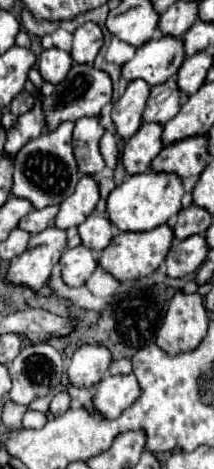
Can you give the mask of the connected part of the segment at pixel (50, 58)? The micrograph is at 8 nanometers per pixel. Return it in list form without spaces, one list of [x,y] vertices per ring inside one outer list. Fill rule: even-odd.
[[[57,47],[43,49],[43,53],[39,55],[39,71],[43,79],[53,85],[57,85],[59,81],[63,81],[63,77],[67,77],[71,65],[73,65],[71,55]]]

